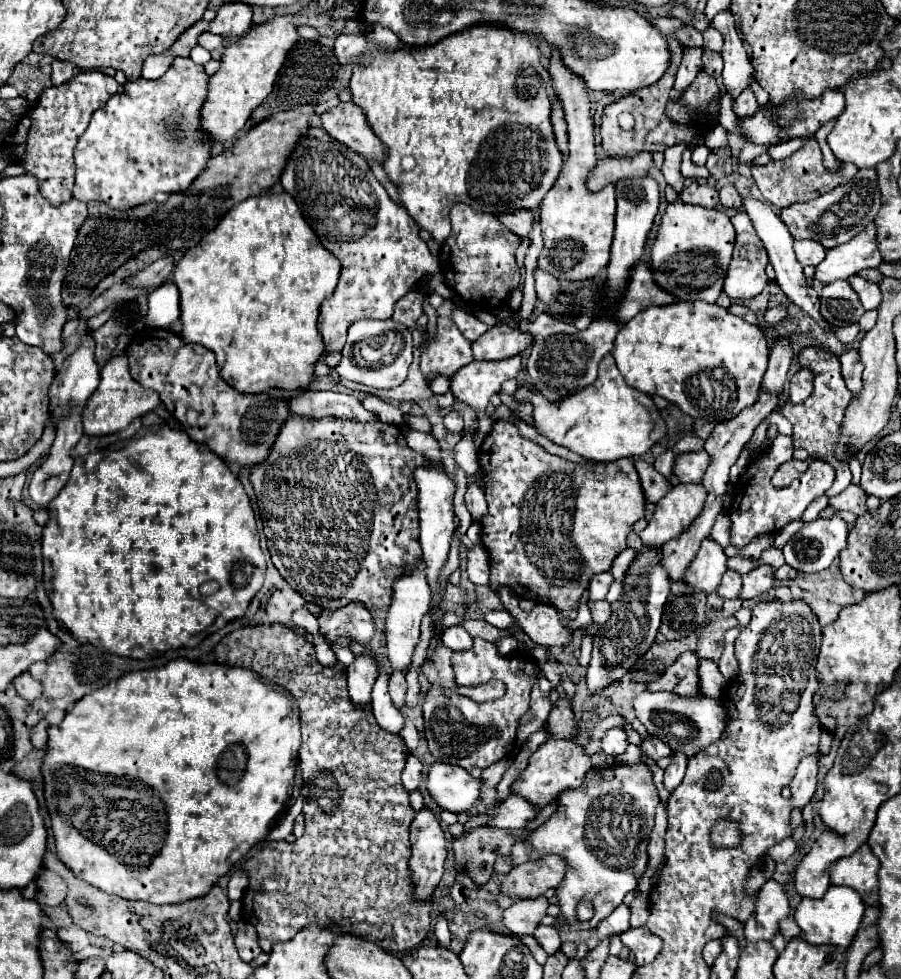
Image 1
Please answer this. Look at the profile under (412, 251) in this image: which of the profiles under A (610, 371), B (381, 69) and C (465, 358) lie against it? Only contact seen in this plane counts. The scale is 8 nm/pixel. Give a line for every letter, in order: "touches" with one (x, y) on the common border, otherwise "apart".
A: apart
B: touches (411, 216)
C: apart

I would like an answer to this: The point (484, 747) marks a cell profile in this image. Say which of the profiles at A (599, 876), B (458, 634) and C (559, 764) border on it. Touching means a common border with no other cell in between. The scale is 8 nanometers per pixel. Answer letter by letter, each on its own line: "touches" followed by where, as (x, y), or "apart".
A: apart
B: touches (465, 649)
C: apart

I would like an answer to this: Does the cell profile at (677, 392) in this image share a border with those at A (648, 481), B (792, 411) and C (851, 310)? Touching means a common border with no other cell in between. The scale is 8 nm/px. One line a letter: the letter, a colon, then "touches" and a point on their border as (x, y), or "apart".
A: apart
B: apart
C: apart

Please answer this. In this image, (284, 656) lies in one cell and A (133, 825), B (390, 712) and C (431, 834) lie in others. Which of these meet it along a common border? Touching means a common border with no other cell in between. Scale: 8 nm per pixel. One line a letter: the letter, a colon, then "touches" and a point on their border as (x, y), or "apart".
A: touches (278, 687)
B: touches (377, 722)
C: touches (408, 865)

